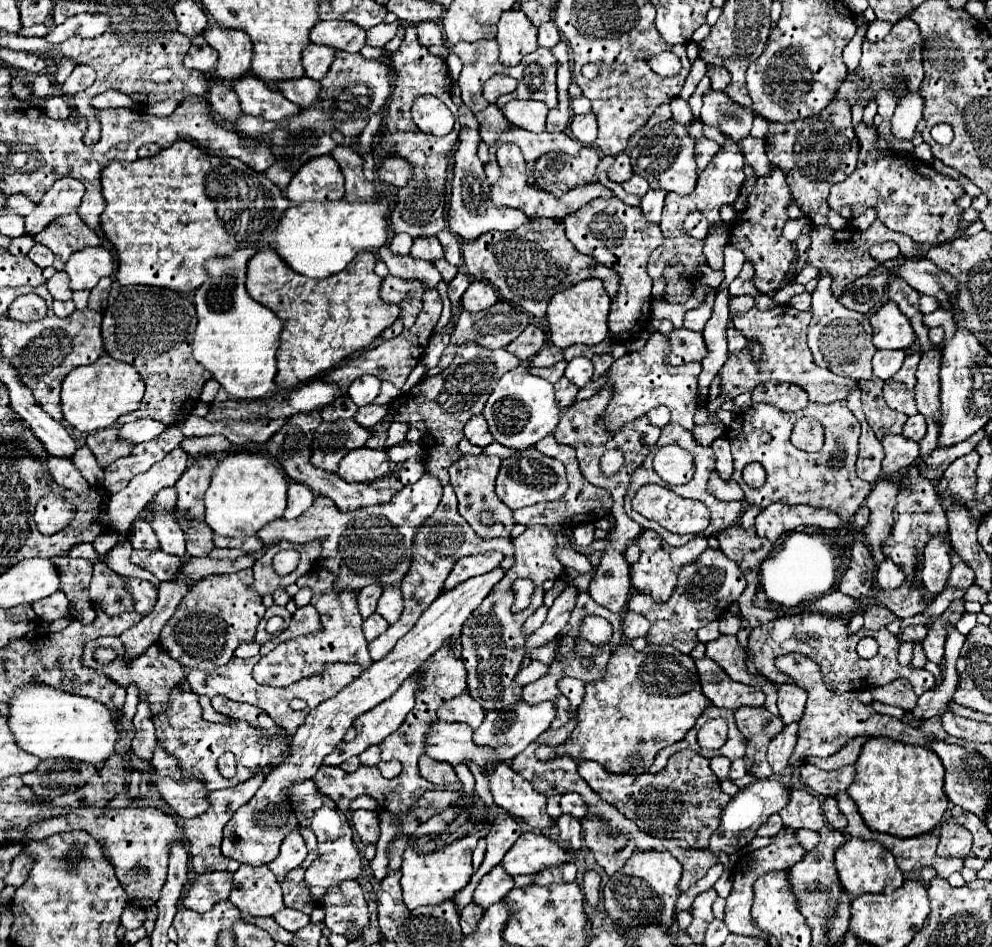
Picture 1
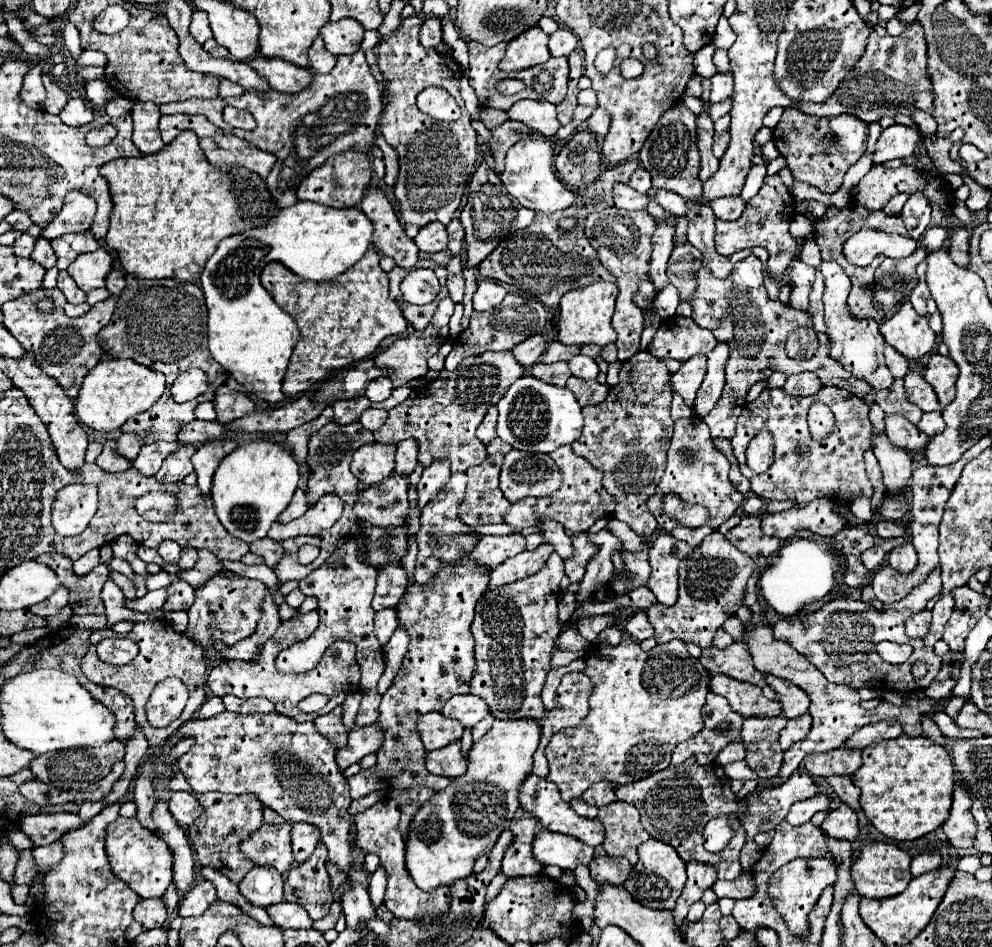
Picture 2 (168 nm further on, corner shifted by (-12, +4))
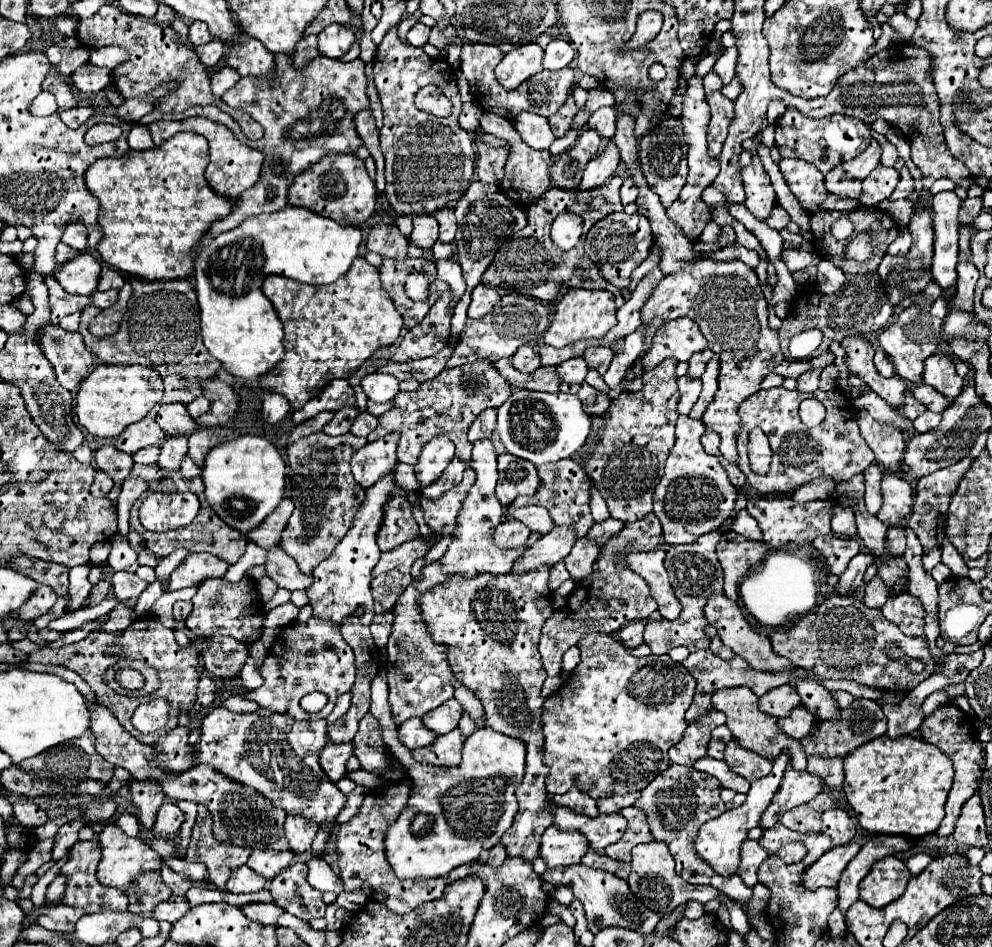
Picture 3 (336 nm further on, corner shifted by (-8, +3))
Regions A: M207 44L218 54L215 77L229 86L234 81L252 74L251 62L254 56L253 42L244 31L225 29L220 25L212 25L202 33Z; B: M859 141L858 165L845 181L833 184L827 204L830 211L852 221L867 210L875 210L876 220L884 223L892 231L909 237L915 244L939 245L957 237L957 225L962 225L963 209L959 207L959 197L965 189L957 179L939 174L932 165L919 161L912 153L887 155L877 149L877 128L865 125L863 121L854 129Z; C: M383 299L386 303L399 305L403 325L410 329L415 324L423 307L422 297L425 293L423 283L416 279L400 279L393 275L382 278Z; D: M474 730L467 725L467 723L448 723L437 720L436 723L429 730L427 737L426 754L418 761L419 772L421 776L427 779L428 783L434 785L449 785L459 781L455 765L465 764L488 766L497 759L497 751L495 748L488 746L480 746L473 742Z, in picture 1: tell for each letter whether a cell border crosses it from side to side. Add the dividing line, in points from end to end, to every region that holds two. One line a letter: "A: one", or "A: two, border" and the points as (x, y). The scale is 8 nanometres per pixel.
A: one
B: one
C: one
D: two, border (426, 754), (436, 760), (449, 762), (453, 766)

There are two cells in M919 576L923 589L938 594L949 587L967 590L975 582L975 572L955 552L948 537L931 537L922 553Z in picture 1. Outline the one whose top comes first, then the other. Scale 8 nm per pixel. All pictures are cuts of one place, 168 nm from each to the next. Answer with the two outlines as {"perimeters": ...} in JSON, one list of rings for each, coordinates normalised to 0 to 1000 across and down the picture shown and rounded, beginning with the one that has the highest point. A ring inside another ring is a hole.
{"perimeters":[[[[939,567],[929,584],[927,606],[930,622],[948,626],[959,602],[958,568]]],[[[960,576],[958,577],[958,590],[959,602],[952,622],[962,620],[963,622],[975,623],[983,615],[983,604],[976,600],[976,597],[967,588]]]]}

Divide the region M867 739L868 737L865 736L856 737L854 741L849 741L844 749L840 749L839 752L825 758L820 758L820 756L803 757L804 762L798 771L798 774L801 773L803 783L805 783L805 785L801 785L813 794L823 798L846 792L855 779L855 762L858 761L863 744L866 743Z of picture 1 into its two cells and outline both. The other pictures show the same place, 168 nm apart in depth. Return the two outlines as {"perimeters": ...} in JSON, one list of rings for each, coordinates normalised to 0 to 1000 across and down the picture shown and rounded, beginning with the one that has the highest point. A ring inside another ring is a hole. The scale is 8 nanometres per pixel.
{"perimeters":[[[[863,778],[861,782],[856,782],[851,791],[841,795],[838,798],[827,800],[827,798],[813,798],[809,799],[810,805],[822,808],[829,813],[845,813],[854,808],[861,808],[865,804],[866,796],[870,786],[873,785],[875,778]]],[[[809,805],[804,817],[807,816],[809,831],[826,842],[842,841],[844,837],[853,836],[862,823],[861,808],[854,808],[845,813],[829,813]]]]}

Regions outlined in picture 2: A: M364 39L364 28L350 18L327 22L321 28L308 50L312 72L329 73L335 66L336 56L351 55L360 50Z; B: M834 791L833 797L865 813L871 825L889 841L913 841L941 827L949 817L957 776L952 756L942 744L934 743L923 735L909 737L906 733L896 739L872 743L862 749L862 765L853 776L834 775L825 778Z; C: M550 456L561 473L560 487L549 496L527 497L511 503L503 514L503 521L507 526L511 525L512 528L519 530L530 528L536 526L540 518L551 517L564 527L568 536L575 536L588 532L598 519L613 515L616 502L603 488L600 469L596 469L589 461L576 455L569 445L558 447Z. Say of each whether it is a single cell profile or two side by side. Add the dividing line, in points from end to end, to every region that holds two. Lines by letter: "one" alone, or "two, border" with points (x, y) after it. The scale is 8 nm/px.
A: two, border (319, 35), (324, 47), (335, 56)
B: two, border (851, 776), (852, 783), (859, 790), (859, 809)
C: one

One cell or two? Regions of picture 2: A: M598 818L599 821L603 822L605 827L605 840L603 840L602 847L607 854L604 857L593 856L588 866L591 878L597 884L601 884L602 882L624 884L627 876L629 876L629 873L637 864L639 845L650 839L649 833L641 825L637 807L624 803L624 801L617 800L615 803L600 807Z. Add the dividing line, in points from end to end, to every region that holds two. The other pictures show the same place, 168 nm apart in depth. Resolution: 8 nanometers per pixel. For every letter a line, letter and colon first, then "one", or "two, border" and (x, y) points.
A: two, border (606, 855), (624, 856), (633, 866)

